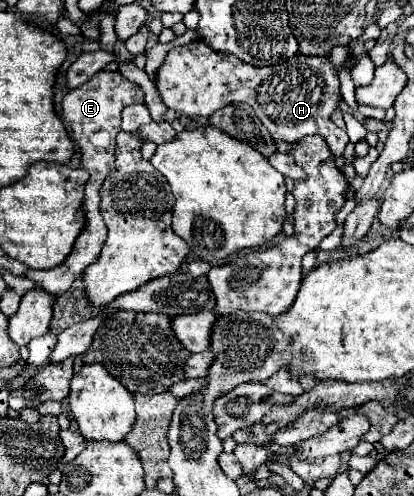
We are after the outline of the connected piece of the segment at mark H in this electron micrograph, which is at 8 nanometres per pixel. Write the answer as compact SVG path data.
M198 39L168 51L164 63L154 73L154 85L168 109L190 117L208 117L234 101L252 105L282 153L292 153L292 147L304 135L322 135L326 143L334 143L334 157L340 157L348 145L346 131L338 129L330 119L338 107L340 81L328 57L296 53L282 65L254 67L230 53L212 51Z

